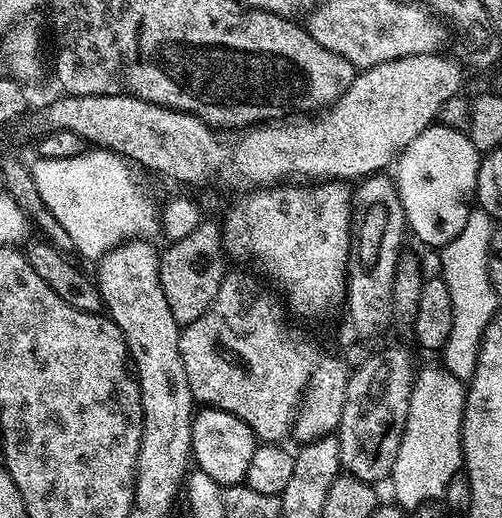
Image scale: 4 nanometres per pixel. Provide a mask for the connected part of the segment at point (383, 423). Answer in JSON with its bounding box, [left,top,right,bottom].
[336,346,416,484]

